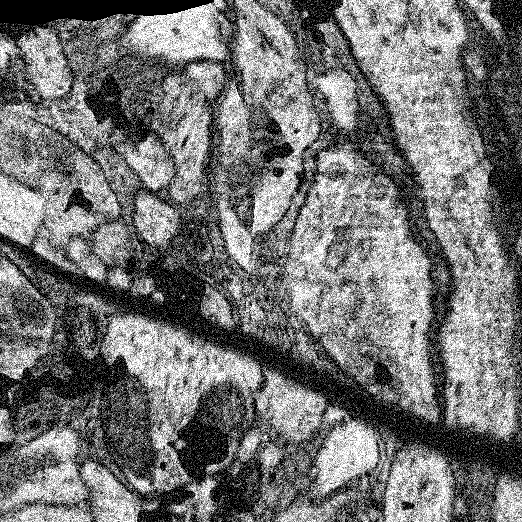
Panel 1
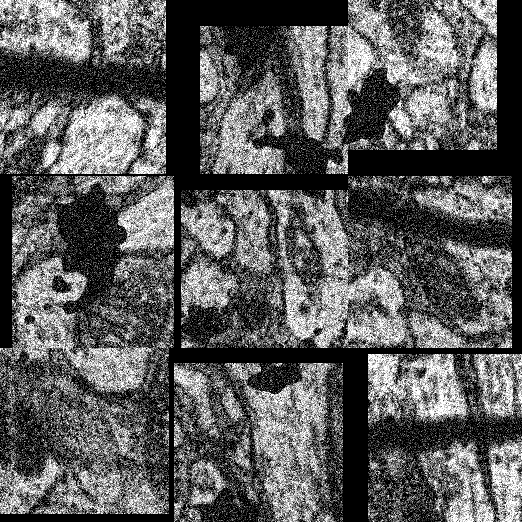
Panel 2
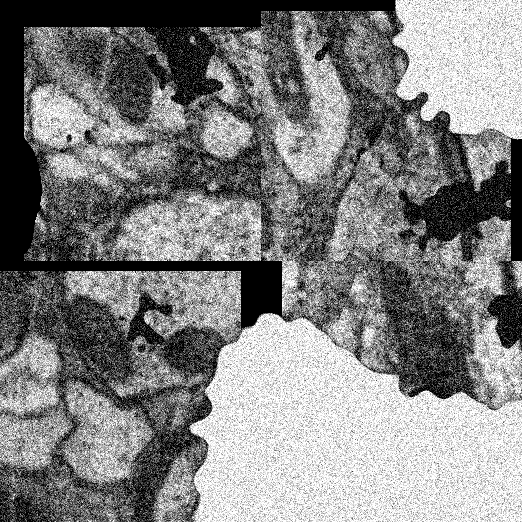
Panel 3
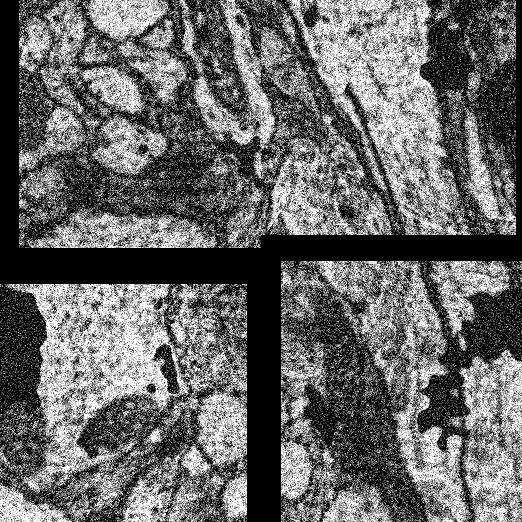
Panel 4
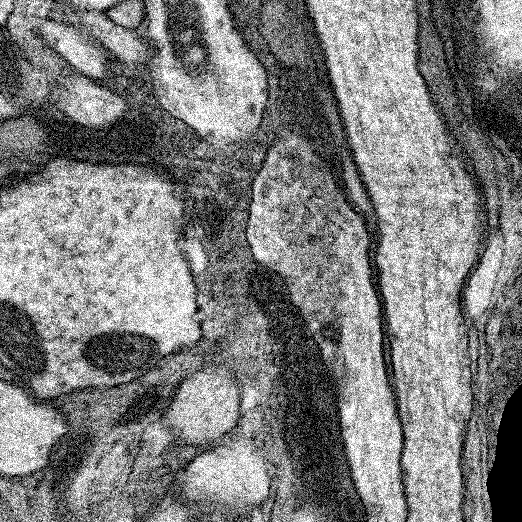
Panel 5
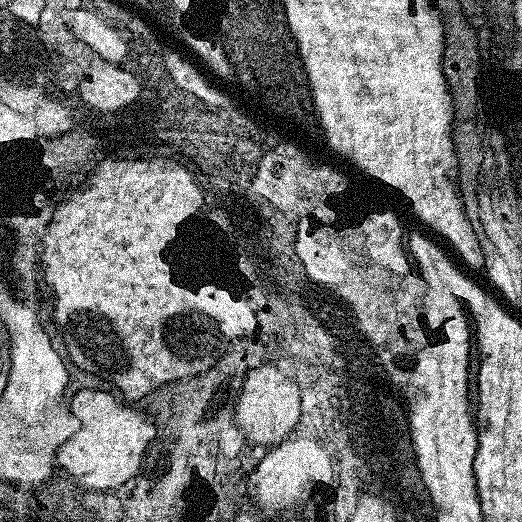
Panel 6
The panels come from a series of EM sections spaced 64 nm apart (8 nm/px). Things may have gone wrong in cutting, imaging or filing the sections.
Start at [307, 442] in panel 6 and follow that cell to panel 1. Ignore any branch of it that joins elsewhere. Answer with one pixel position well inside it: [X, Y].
[350, 448]

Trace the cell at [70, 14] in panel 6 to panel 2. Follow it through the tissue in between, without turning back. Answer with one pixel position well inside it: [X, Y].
[488, 7]

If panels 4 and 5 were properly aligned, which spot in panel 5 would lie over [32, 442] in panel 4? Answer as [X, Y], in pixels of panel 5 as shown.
[34, 351]

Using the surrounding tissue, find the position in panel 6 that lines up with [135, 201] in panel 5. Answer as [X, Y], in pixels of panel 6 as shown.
[162, 190]

